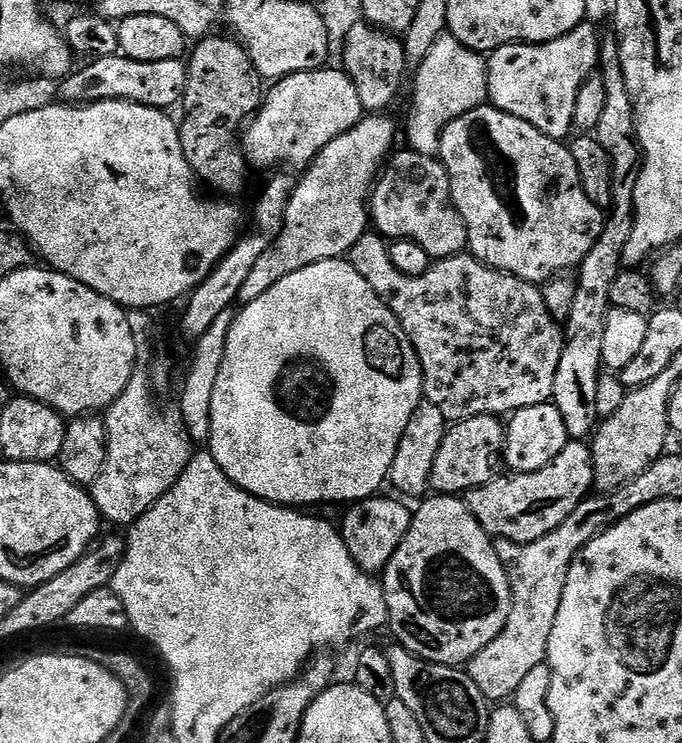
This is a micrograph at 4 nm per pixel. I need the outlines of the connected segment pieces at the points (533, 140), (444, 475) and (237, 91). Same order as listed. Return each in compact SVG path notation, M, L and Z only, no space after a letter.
M481 106L470 110L466 114L462 114L462 118L458 118L446 126L446 130L440 139L438 159L450 178L450 194L452 195L454 206L458 210L458 214L462 214L462 218L466 222L468 248L471 255L490 268L497 268L500 272L508 272L512 276L517 276L519 280L528 280L532 284L540 286L543 285L544 281L567 273L569 270L579 266L586 258L586 254L590 254L590 246L594 246L598 234L602 234L602 226L606 219L605 213L594 202L590 202L590 198L586 198L586 190L582 190L578 166L574 166L571 147L567 143L542 134L542 130L530 126L530 122L522 122L522 118L514 118L510 114L503 112L502 109L491 106Z
M475 416L455 421L442 438L442 446L438 446L431 491L442 496L460 496L495 480L498 475L496 467L501 467L504 455L505 427L505 421L499 416Z
M212 36L209 40L201 39L196 49L187 57L188 81L184 91L182 109L184 108L184 121L179 121L180 141L182 150L186 154L186 162L190 162L192 175L197 181L209 184L213 193L224 198L236 198L240 191L248 184L248 171L250 165L248 157L244 154L241 141L238 137L245 127L246 121L255 116L260 108L262 99L262 77L252 64L242 44L235 39L223 40L220 36Z

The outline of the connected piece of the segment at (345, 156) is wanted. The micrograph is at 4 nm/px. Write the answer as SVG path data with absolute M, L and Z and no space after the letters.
M388 114L365 115L353 128L330 141L303 169L286 206L286 218L278 238L258 262L254 262L246 282L242 282L241 305L254 302L254 298L266 294L270 286L306 266L347 257L350 246L369 231L372 189L394 151L396 124L390 117Z

